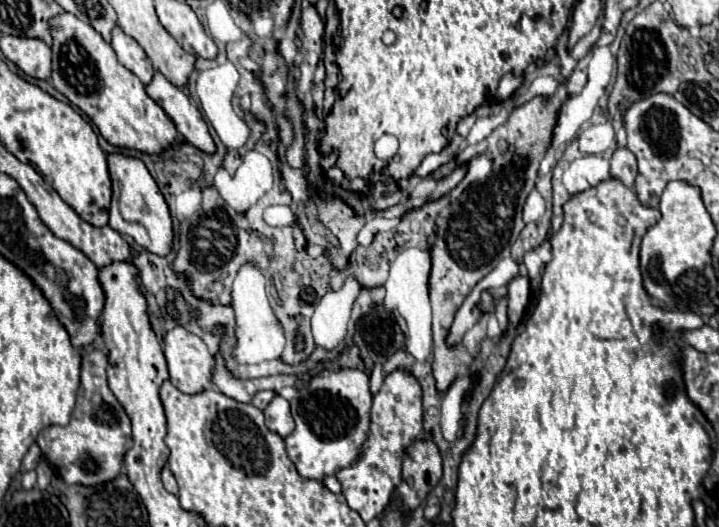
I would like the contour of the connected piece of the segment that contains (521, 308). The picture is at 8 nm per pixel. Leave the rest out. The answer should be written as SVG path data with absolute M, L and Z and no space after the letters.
M515 277L509 283L509 295L507 295L507 315L509 323L517 325L521 317L525 315L525 309L531 299L531 289L529 289L529 279L527 277Z

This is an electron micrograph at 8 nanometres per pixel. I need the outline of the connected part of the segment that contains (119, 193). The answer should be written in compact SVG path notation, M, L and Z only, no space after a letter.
M109 153L107 155L109 163L109 175L113 183L113 195L111 195L111 207L109 207L109 225L115 231L121 231L147 251L155 255L167 255L171 249L173 241L173 231L171 231L171 215L169 207L159 191L155 187L153 177L149 175L145 163L137 157L129 157L123 153Z

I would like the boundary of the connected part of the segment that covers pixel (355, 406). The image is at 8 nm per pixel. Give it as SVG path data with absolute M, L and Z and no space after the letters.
M357 369L323 371L313 377L307 387L301 387L291 401L291 413L297 427L289 437L285 437L287 455L295 463L299 475L305 479L323 481L339 469L355 463L367 439L369 409L369 377Z

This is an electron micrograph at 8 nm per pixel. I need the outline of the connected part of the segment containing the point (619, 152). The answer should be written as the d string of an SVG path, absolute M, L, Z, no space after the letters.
M617 147L611 157L611 175L621 179L627 187L633 187L637 177L637 159L627 147Z

